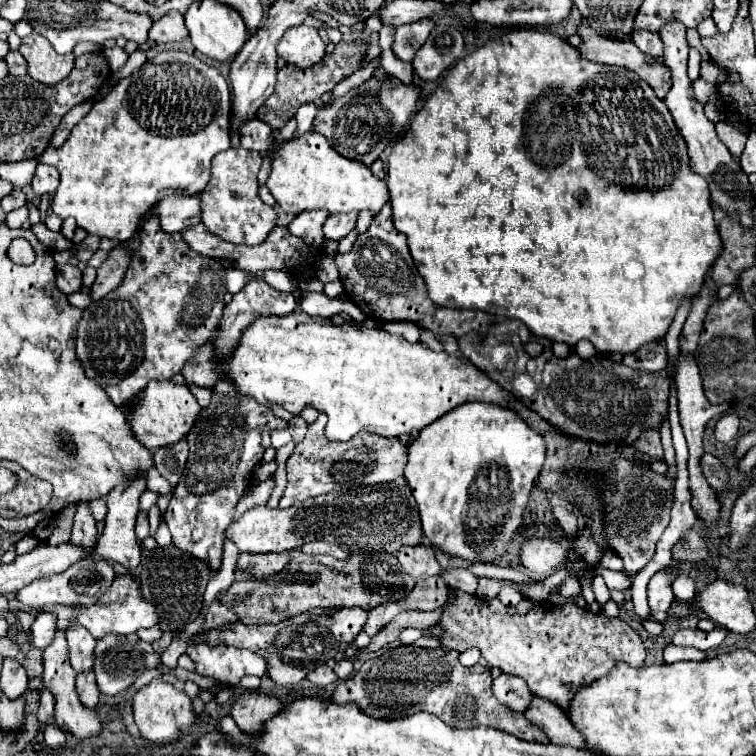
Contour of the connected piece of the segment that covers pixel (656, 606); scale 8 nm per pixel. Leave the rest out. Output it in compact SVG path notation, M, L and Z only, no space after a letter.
M675 566L663 568L649 580L647 598L649 598L649 606L653 612L667 612L671 608L671 602L675 600L673 592L671 592L671 582L675 578L673 570L675 570Z

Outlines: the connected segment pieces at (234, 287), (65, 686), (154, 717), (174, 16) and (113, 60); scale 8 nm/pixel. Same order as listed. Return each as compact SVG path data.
M229 270L227 272L227 290L231 294L237 294L247 282L249 282L249 276L245 272L241 272L241 270Z
M63 632L55 634L55 640L43 650L43 686L55 696L55 714L53 720L57 722L57 726L61 726L65 732L75 734L77 738L89 738L89 736L97 736L101 732L101 722L95 714L93 708L87 708L81 704L77 692L75 692L75 676L77 672L73 670L73 666L67 660L67 640Z
M161 676L153 678L147 686L137 690L137 694L133 698L133 714L135 714L135 724L141 730L141 736L145 736L151 742L173 740L179 730L183 730L195 722L191 698L183 690L177 690L173 684L165 682Z
M167 12L167 16L163 16L161 20L157 20L151 28L151 42L153 44L145 44L141 50L149 50L167 42L177 42L187 38L187 28L183 22L183 14L181 12Z
M113 46L113 48L105 48L103 50L103 54L107 56L107 62L109 62L109 66L111 66L111 70L113 72L117 72L119 68L123 68L125 66L125 62L127 62L127 52L123 50L123 48L119 48L119 46Z

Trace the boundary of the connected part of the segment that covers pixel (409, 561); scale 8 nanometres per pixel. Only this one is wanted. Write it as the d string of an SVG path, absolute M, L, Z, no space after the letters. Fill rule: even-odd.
M427 544L401 546L397 550L397 558L399 558L403 570L415 580L425 580L425 578L437 576L441 572L439 562L435 560L435 552Z

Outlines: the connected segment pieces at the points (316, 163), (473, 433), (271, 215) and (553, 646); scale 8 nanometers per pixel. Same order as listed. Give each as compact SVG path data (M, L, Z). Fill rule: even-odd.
M307 132L299 138L273 144L267 156L271 158L271 170L265 186L277 204L289 214L317 208L323 208L331 214L365 208L379 212L381 206L389 200L385 182L375 178L369 166L337 154L327 138L319 132Z
M469 402L441 416L407 448L405 480L419 508L423 536L441 552L469 562L501 560L525 524L525 508L543 460L543 438L511 408Z
M229 148L225 152L219 152L211 162L211 180L207 188L201 192L201 204L203 204L203 224L209 232L221 236L227 242L233 244L247 244L255 246L261 244L275 226L277 212L263 204L263 200L257 194L257 172L261 166L261 154L251 152L245 148Z
M449 590L449 598L453 602L441 610L437 622L443 628L439 634L441 648L457 652L479 648L489 666L499 666L505 674L523 678L533 694L557 702L563 710L579 686L605 676L617 662L627 662L633 668L643 666L645 646L623 618L587 612L571 602L545 608L523 598L517 606L505 606L497 596L483 600L461 590Z

